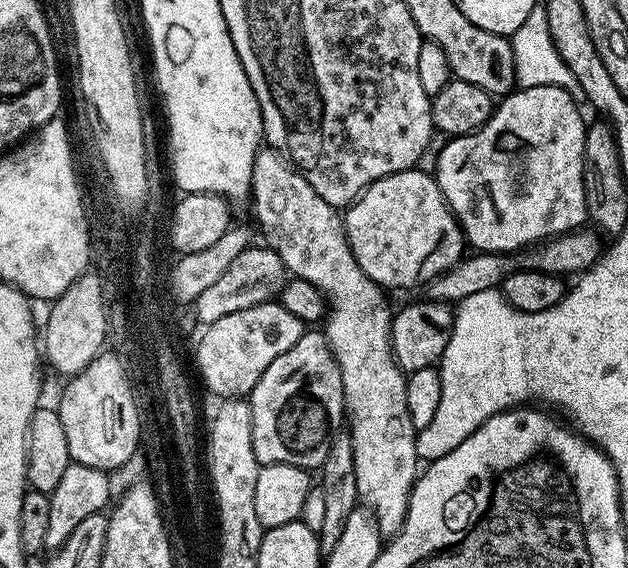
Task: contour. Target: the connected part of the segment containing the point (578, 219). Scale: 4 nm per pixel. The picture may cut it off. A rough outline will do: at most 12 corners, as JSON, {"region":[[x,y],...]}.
{"region":[[517,87],[435,178],[477,252],[588,220],[586,119]]}

